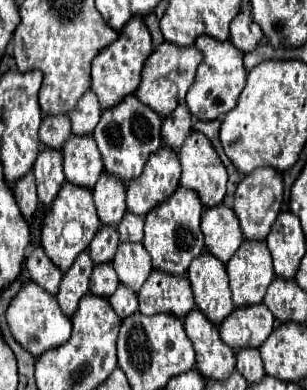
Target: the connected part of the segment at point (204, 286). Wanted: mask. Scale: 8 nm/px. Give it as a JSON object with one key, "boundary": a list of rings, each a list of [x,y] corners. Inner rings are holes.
{"boundary":[[[204,251],[192,261],[188,269],[188,281],[194,291],[196,307],[214,325],[220,325],[234,311],[226,267],[212,253]]]}

